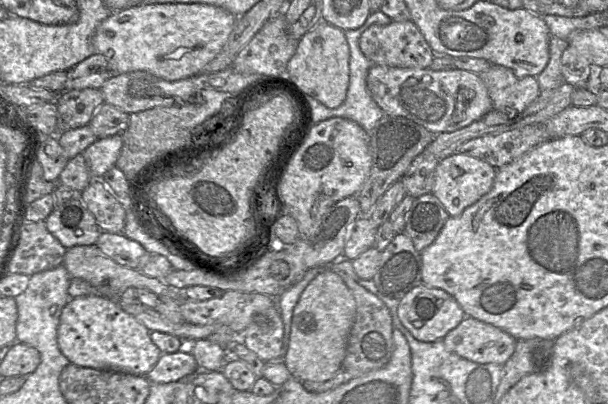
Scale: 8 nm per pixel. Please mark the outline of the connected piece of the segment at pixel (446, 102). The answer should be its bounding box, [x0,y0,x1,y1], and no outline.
[367,64,493,135]

